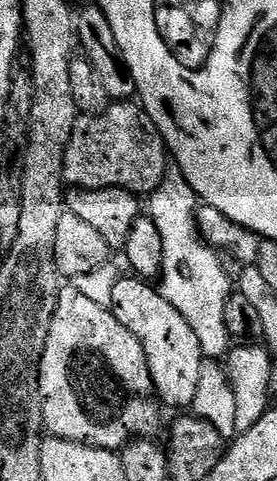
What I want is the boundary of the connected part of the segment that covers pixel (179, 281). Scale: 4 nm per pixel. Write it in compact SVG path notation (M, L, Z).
M170 170L161 176L158 186L148 195L149 210L164 241L160 290L162 296L186 318L188 325L192 325L192 333L196 333L196 341L200 341L203 356L207 360L218 361L232 346L228 325L224 325L224 305L232 294L232 279L226 276L226 267L218 260L219 252L202 238L198 230L196 212L200 203L194 186L182 176L181 171Z

